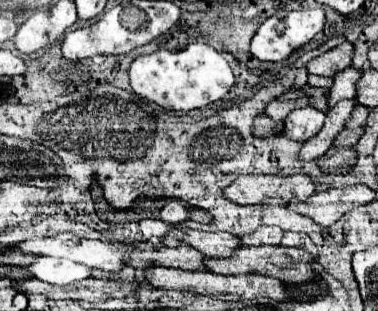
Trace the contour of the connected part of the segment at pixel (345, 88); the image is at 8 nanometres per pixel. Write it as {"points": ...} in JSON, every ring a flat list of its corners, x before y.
{"points":[[346,68,334,76,334,86,330,88,328,106,332,108,340,100,350,100,356,96,356,80,362,76,362,72,354,68]]}

